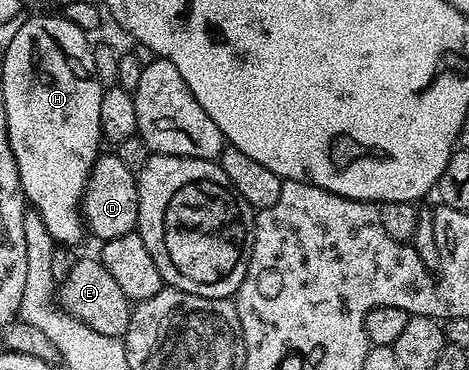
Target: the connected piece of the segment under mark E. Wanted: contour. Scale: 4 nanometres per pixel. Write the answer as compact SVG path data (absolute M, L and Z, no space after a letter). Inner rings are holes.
M78 257L69 275L60 279L55 298L66 314L103 336L124 339L131 324L134 303L130 302L123 288L119 288L119 280L115 280L115 276L111 276L111 272L107 272L105 265L96 257Z

